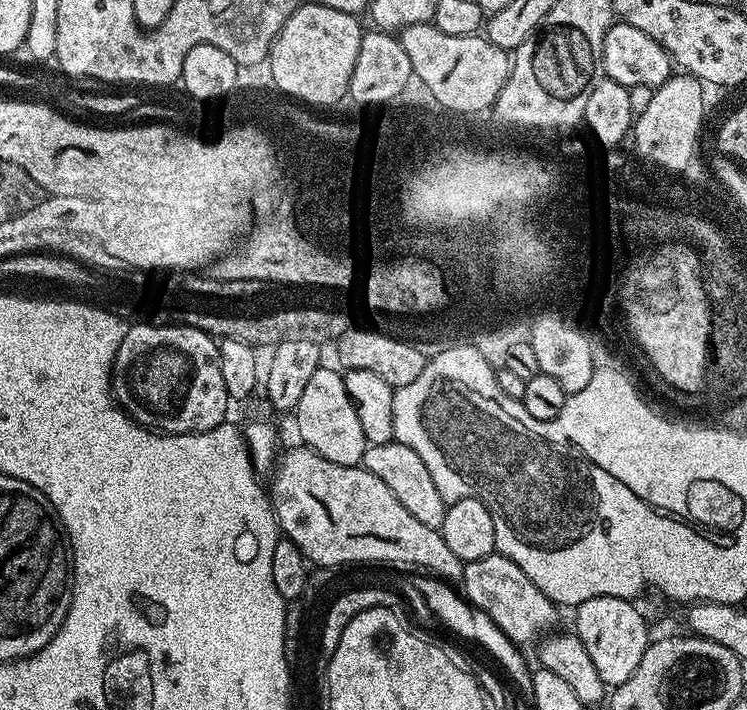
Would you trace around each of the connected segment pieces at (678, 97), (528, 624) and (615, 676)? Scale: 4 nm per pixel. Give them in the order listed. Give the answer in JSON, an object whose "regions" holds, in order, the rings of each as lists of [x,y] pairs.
{"regions":[[[[673,74],[666,83],[655,88],[650,106],[646,106],[646,110],[642,110],[642,114],[634,120],[636,152],[642,159],[668,172],[684,174],[689,171],[697,155],[696,143],[700,140],[700,127],[704,124],[704,91],[705,85],[687,74]]],[[[494,551],[486,558],[474,558],[464,564],[458,581],[465,600],[478,611],[485,612],[493,620],[494,626],[502,630],[506,638],[517,646],[535,645],[545,634],[551,633],[556,624],[557,605],[552,603],[510,558]]],[[[599,596],[575,605],[576,628],[574,635],[586,646],[586,654],[590,654],[598,678],[602,678],[605,686],[615,686],[626,682],[634,670],[638,670],[638,662],[642,662],[642,654],[646,654],[650,643],[650,624],[643,620],[642,614],[634,610],[631,600],[623,600],[617,596]]]]}

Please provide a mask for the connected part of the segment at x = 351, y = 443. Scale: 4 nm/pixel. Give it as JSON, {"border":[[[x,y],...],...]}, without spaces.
{"border":[[[321,366],[316,369],[306,384],[306,390],[299,398],[294,409],[296,428],[305,445],[317,452],[322,458],[338,466],[357,467],[363,461],[364,451],[368,448],[368,439],[362,434],[362,422],[354,410],[350,394],[346,394],[344,377],[332,368]]]}

